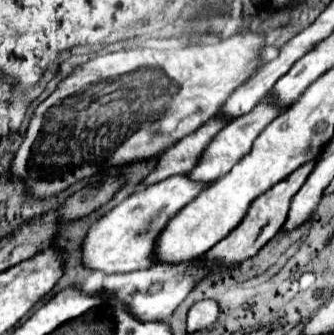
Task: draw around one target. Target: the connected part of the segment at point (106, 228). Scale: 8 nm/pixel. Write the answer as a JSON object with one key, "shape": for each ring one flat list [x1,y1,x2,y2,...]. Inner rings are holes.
{"shape":[[170,176,168,180,148,186,146,190,134,192,122,204,90,224,86,238,80,244,82,266,106,274,152,268,154,262,150,262,150,246,154,244,154,236,186,202,190,202,190,198,194,198,194,194,202,192,202,188,206,186,194,186,194,182,186,182,182,176]]}

